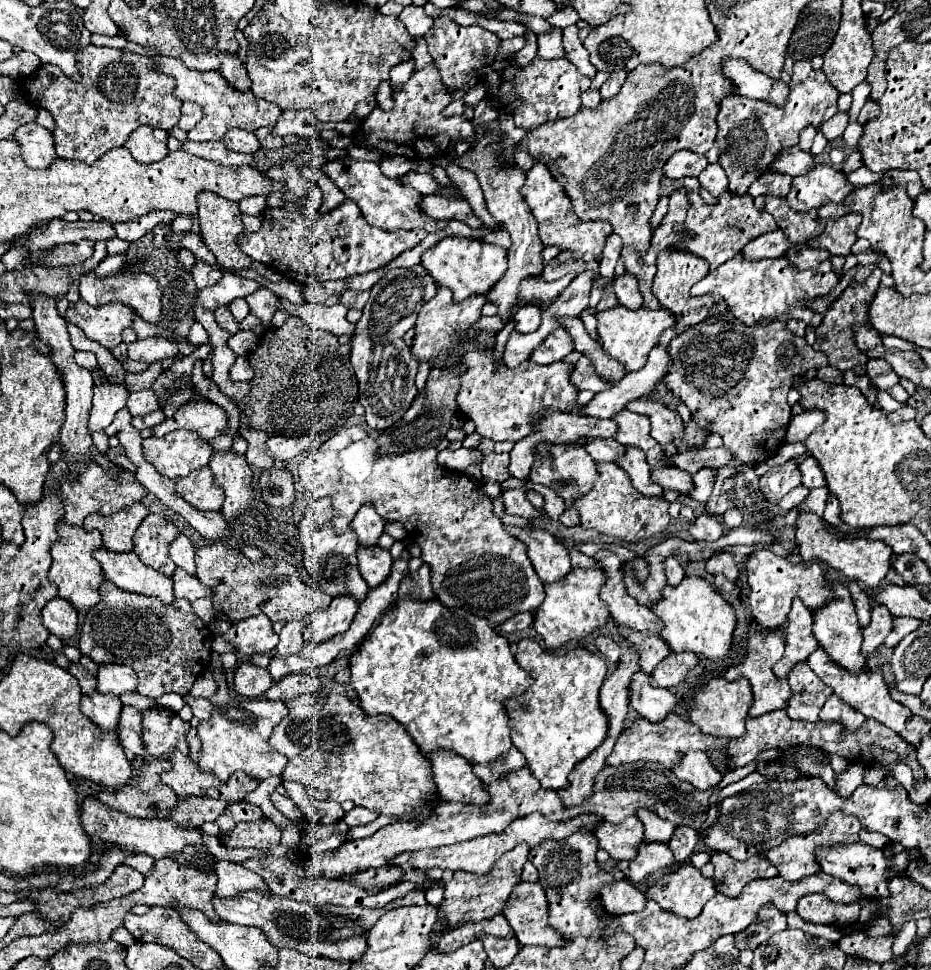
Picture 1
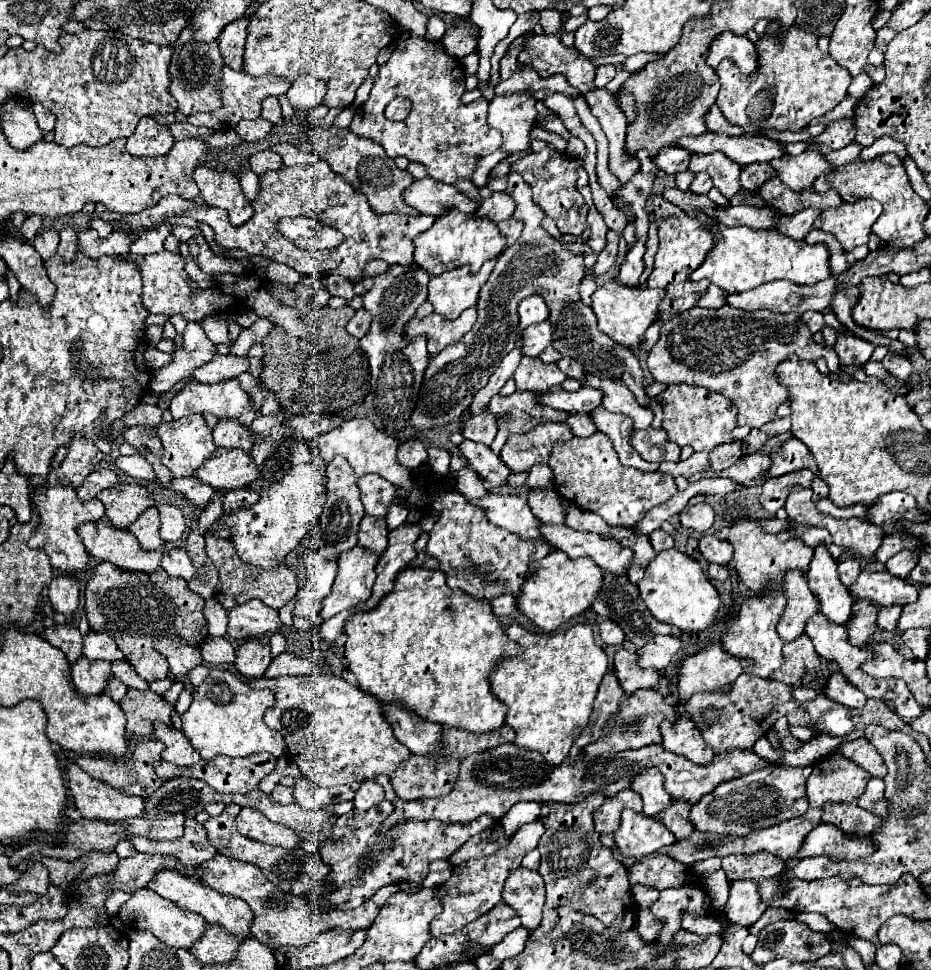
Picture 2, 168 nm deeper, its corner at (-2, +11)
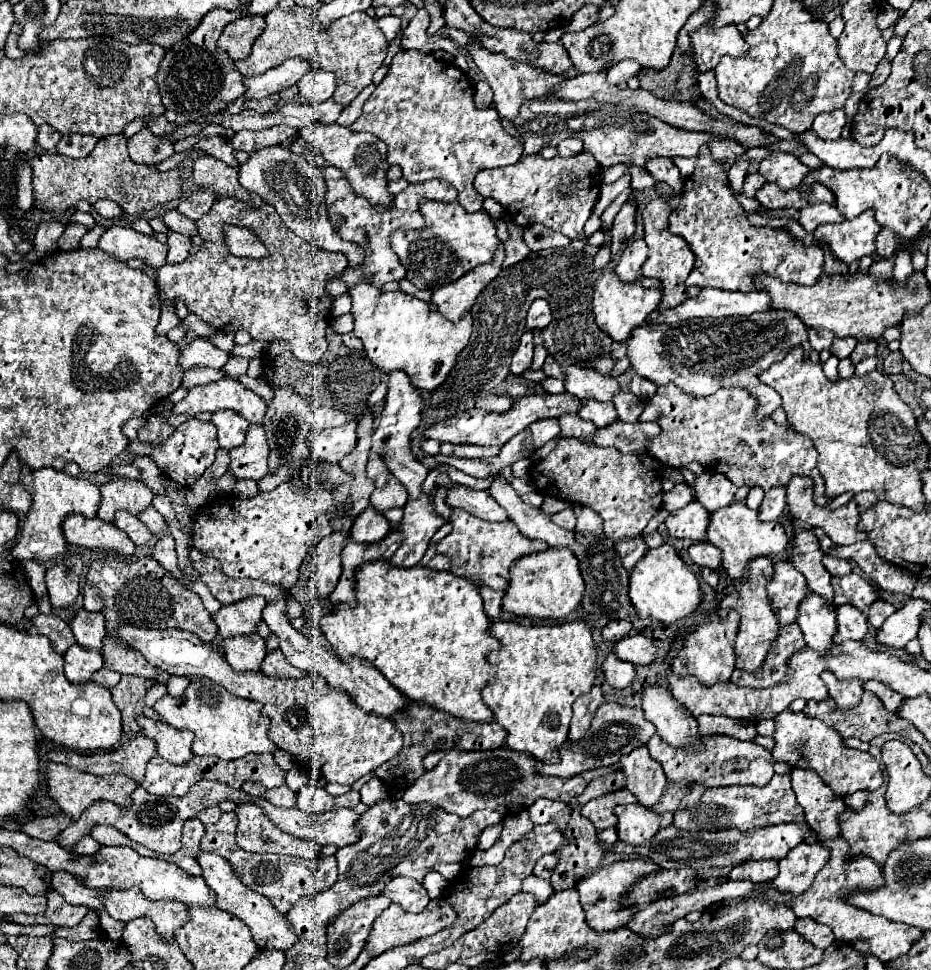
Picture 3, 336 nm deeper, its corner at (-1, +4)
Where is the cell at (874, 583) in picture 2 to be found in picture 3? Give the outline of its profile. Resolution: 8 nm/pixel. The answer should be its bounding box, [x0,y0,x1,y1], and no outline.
[833,574,879,610]

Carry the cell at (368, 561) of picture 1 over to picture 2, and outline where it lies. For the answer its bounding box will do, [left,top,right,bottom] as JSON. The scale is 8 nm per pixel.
[358,517,388,555]

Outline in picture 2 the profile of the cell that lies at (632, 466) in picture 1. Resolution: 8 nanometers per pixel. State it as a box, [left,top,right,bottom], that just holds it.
[590,405,660,471]

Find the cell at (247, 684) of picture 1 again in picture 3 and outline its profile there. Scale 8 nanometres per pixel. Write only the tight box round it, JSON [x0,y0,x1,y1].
[223,634,267,672]

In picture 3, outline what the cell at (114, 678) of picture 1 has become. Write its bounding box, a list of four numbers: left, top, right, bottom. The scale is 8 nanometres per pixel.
[71,608,107,652]

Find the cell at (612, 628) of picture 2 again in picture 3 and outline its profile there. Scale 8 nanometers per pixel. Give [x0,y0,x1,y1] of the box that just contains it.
[603,620,631,642]

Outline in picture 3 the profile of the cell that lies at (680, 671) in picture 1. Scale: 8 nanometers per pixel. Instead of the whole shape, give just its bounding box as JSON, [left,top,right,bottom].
[613,634,657,666]

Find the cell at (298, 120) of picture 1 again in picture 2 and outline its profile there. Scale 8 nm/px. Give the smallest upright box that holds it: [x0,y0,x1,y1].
[286,73,326,111]

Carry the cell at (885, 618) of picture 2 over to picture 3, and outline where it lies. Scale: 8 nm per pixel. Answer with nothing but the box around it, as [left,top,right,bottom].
[867,600,895,630]

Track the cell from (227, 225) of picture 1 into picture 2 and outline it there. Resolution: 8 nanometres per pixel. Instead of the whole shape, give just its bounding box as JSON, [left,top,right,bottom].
[194,163,254,225]

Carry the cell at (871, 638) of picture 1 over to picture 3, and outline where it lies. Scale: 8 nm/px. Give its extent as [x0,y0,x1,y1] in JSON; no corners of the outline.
[835,604,867,644]

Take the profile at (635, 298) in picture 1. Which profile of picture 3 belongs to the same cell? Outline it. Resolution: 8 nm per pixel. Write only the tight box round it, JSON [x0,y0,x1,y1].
[615,240,647,284]

